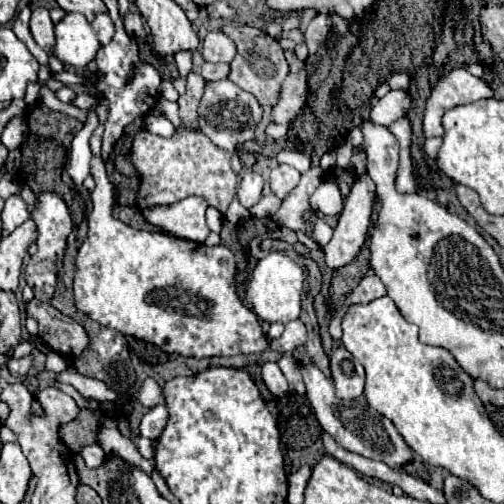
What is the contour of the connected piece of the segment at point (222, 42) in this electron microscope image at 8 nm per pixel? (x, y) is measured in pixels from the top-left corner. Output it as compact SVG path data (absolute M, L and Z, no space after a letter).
M209 31L207 37L203 39L201 53L203 53L205 61L231 63L237 53L237 45L223 31Z

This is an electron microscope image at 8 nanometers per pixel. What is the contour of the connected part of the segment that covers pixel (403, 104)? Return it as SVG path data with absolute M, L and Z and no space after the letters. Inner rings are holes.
M389 91L383 99L377 101L377 105L371 109L369 119L375 125L391 125L393 121L405 117L407 109L411 105L411 99L405 91Z

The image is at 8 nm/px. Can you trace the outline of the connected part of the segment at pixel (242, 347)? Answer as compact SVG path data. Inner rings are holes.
M91 159L91 175L95 179L95 189L91 193L93 209L89 213L89 233L87 241L79 249L73 281L75 305L79 307L79 311L89 315L103 327L115 329L123 335L131 335L135 339L143 339L161 347L165 353L177 353L183 357L231 357L243 353L263 353L267 349L287 353L307 341L307 331L301 319L287 323L279 339L269 339L263 333L257 315L249 311L249 307L245 307L237 297L235 257L225 245L205 247L173 235L133 229L119 219L113 219L113 199L109 199L113 197L113 185L105 175L103 159Z

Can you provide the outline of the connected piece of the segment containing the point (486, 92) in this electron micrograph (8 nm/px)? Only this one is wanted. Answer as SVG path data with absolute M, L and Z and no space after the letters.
M463 67L451 69L431 89L431 97L427 99L427 109L423 119L423 137L429 139L443 135L443 127L441 127L443 111L479 99L487 99L493 95L495 91L483 79L473 77L467 69Z

